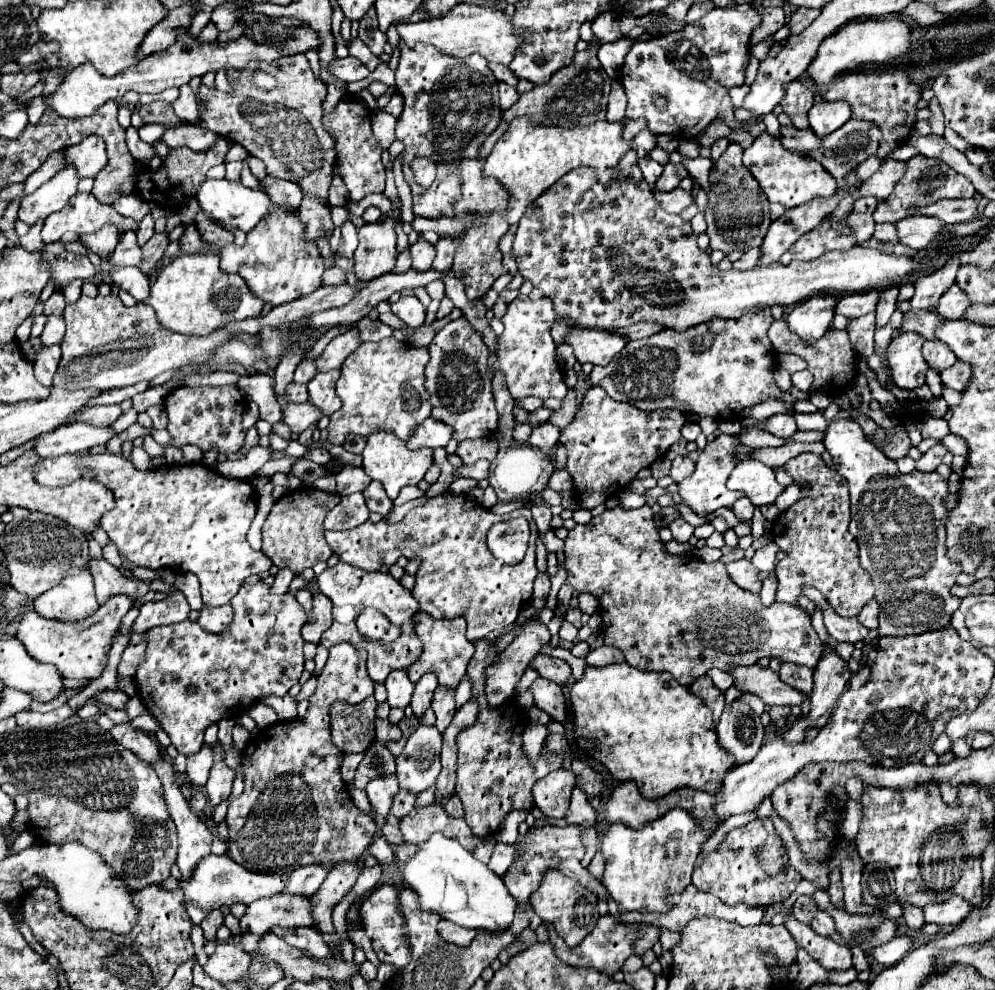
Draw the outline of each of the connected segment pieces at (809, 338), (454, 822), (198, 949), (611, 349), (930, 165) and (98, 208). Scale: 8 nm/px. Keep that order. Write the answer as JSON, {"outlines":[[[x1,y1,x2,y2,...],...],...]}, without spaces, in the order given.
{"outlines":[[[814,295,806,299,788,315,786,321,790,325,790,331,800,335,800,339,806,343,818,341,830,329,830,323,836,315,836,305,838,299,834,295]],[[428,805,422,809,414,809,410,815,400,819,400,831,406,843,422,845,428,841,430,833,444,833,450,839,460,841,468,851,474,851,478,845,478,837,466,825,464,819,450,817,440,805]],[[199,925,193,926,191,931,191,940,198,958,198,963,204,967,204,965,206,965,206,961,208,961,208,955,204,952,204,936]],[[580,329,566,333,564,343,574,347,574,355,578,363,592,363,592,365,608,365,626,345,626,339,620,335,610,335,596,329]],[[916,155,914,159,910,159,906,169,906,175,902,177,902,181,894,187,892,195,884,201,884,205,878,205,876,213,874,213,874,221,876,223,898,223,900,219,906,217,906,211,912,207,924,207,928,203,934,203,938,199,960,199,960,197,972,197,976,193,974,185,970,183,968,177,956,173,954,169,950,169,944,161,940,159,930,159,924,155]],[[76,193,62,211,52,213,44,221,42,241,54,243,66,233,98,231,106,223,114,223,124,233,134,221,126,221,126,217,118,215,112,205,98,203,92,193]]]}

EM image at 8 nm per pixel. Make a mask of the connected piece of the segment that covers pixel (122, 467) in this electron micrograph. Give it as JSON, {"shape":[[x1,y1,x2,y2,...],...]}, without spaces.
{"shape":[[112,453,85,454,82,455,82,457,80,457,80,455,62,455,62,457,54,457,54,459,42,459,42,461,38,461,38,463,32,467,32,473,34,473,34,481,36,481,38,485,58,487,58,485,68,485,68,483,74,483,74,481,82,479,82,475,84,475,86,469,94,473,94,479,96,479,98,483,106,485,106,487,114,493,116,509,110,511,106,517,102,517,102,525,100,525,100,527,108,533,108,537,112,539,112,543,118,547,120,555,126,557,132,565,142,565,142,567,148,567,148,569,160,569,160,567,178,569,178,567,180,567,182,571,194,573,194,575,198,577,198,581,200,581,204,605,208,605,208,607,220,607,220,605,230,603,230,599,238,593,238,589,240,589,240,585,242,585,242,581,244,581,246,577,250,577,250,575,254,575,254,573,268,571,268,569,272,567,272,561,270,561,262,551,254,551,254,549,248,545,248,541,246,541,248,527,250,527,250,523,252,523,252,519,254,519,254,515,256,515,256,493,252,495,252,483,250,483,248,479,226,479,226,477,222,477,220,473,216,475,216,469,214,469,214,467,204,467,202,463,200,463,200,465,198,465,198,463,196,463,196,465,176,465,176,467,174,467,174,465,162,465,162,467,158,467,158,469,154,469,154,471,138,471,138,469,134,469,134,465,132,465,130,461,126,461,124,457]]}

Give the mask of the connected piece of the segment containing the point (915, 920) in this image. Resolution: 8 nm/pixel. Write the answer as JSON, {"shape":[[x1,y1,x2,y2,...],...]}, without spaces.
{"shape":[[902,905,904,909,904,921,908,927,914,927,914,929,922,929,924,925,924,911,914,907,914,905]]}

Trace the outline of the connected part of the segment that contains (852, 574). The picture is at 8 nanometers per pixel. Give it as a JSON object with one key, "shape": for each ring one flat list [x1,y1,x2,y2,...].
{"shape":[[802,453,786,463,786,471,794,481,806,479,810,483,810,495,804,501,786,509,772,525,772,539,786,553,786,559,778,561,778,591,776,601,796,605,802,585,822,591,830,607,840,617,856,617,862,607,874,597,874,585,870,575,860,567,858,543,849,533,850,497,846,479,830,469,818,455]]}

